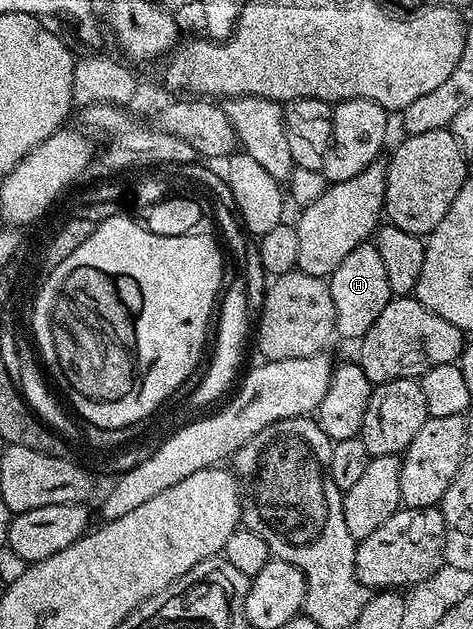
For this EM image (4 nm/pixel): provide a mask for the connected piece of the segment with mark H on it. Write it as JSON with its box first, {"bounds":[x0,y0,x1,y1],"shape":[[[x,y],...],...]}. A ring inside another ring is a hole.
{"bounds":[328,242,392,341],"shape":[[[372,242],[356,246],[340,266],[328,278],[332,306],[336,306],[335,333],[346,340],[361,341],[368,330],[372,330],[372,322],[380,318],[380,310],[388,306],[392,293],[388,286],[388,274],[384,270],[384,262],[380,258],[380,250]]]}

